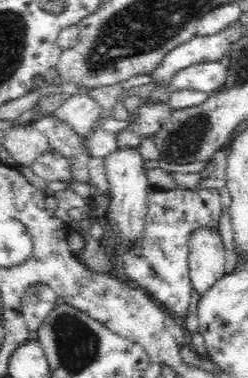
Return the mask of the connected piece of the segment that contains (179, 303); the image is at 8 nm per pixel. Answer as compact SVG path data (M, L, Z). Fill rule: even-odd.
M217 188L151 190L147 196L145 236L135 246L131 244L123 248L116 261L120 265L120 273L145 289L169 312L185 318L189 314L189 300L193 292L188 268L189 234L201 227L218 230L222 210L225 210L221 205L223 201L223 193Z

